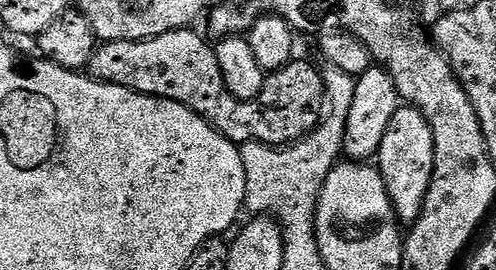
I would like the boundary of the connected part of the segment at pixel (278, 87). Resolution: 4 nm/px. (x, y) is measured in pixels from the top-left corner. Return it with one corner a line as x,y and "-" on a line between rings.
187,27
143,41
107,41
99,44
88,66
89,76
95,81
103,81
106,85
119,85
134,93
142,93
145,97
163,97
180,103
200,115
213,129
220,131
220,135
224,135
239,147
251,143
285,147
301,141
318,128
327,104
326,84
319,66
295,59
286,68
267,76
264,91
260,91
257,101
241,101
232,95
232,91
228,91
224,75
220,75
220,63
214,54
215,46
205,36
202,38
200,34
193,33
194,31

